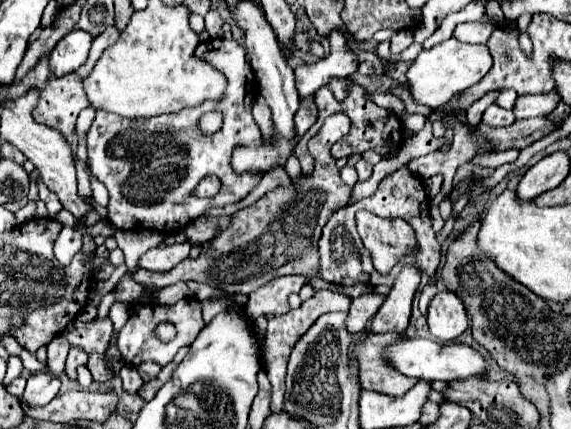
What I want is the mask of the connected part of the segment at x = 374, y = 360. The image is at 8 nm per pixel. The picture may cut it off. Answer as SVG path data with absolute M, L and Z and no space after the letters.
M367 333L363 341L349 345L349 359L359 365L359 385L361 389L371 389L383 395L401 397L407 393L417 381L409 381L409 377L401 377L401 373L393 373L385 361L381 361L381 345L385 341L393 341L399 337L397 333Z

